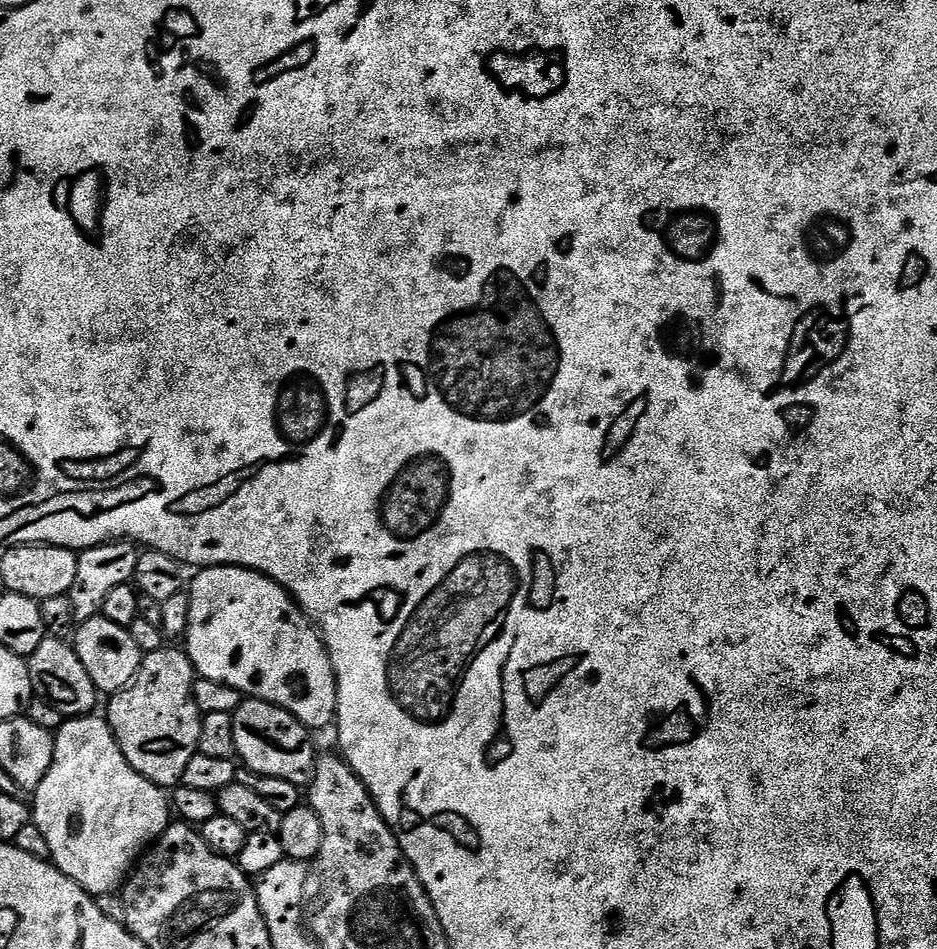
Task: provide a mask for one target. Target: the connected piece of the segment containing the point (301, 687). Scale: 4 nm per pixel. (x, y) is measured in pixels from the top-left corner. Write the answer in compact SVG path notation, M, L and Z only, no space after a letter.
M204 566L192 580L188 592L190 622L186 651L201 680L222 682L245 697L265 700L285 708L309 730L324 728L336 719L336 675L324 639L278 582L263 572L235 566Z

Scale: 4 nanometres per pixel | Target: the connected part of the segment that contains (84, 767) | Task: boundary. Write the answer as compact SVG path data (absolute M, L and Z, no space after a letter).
M89 714L68 718L62 727L55 729L54 762L34 794L36 801L30 804L31 819L50 845L51 863L93 898L116 892L127 881L146 849L156 843L170 823L170 800L165 789L151 784L130 766L107 719L98 717Z

